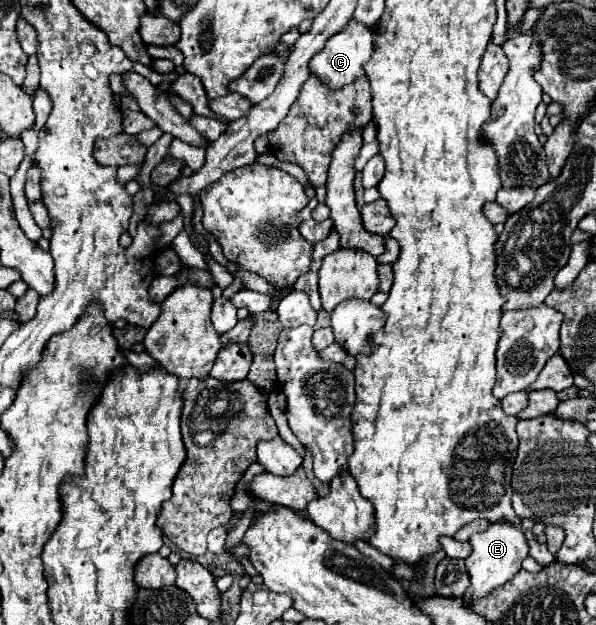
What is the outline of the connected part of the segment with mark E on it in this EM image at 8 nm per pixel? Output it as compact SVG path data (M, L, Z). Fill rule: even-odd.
M492 523L484 533L476 533L474 537L470 537L470 545L472 553L470 557L466 557L466 569L470 575L470 587L464 593L466 603L488 597L494 589L510 581L520 571L520 563L528 555L528 543L524 535L508 523Z

